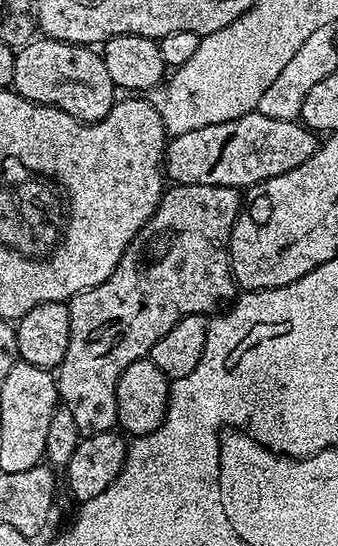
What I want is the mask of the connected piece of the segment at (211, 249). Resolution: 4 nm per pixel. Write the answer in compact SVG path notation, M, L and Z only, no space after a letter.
M169 186L146 225L138 229L132 244L122 253L116 272L105 283L94 285L67 300L70 345L66 345L66 357L62 357L56 375L56 394L62 406L70 409L81 436L106 433L117 426L116 390L118 377L122 377L126 365L134 365L134 361L145 358L154 341L166 337L182 317L211 316L237 298L238 288L228 264L228 238L232 236L232 226L241 206L241 192L234 187Z

